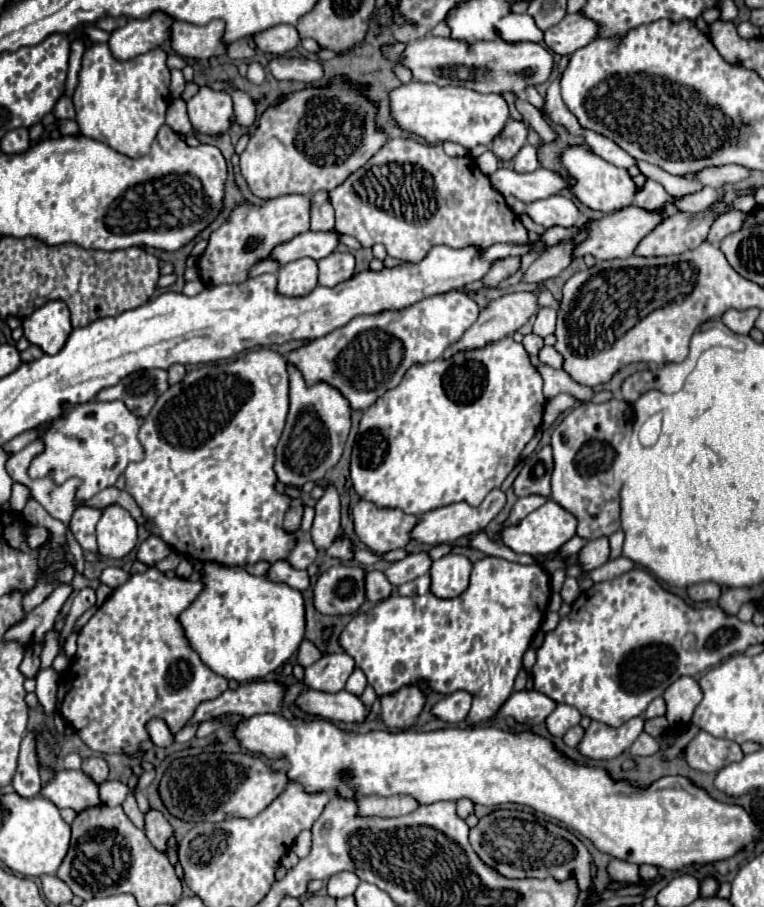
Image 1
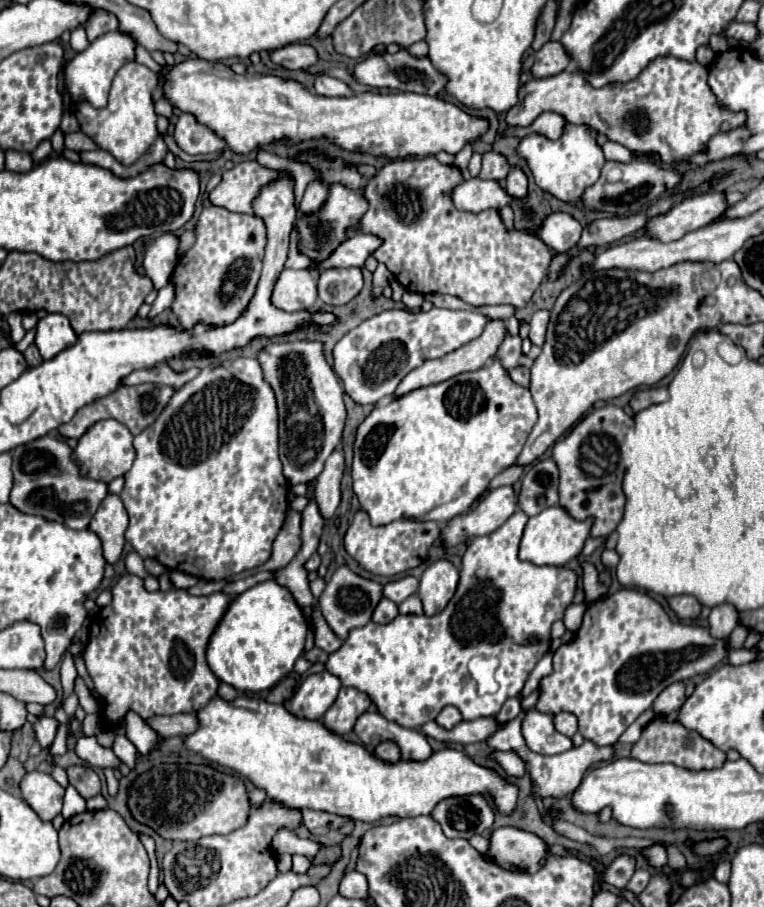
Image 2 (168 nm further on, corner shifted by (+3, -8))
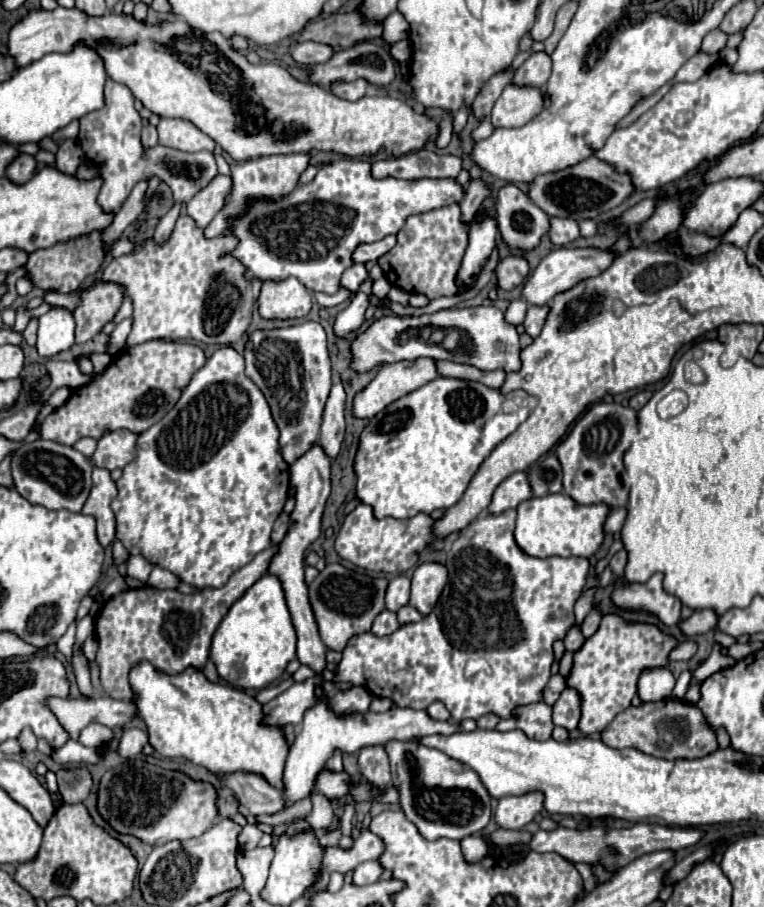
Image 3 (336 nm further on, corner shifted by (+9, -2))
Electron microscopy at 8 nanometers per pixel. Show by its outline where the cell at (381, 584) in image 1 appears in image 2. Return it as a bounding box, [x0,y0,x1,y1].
[372,598,398,624]

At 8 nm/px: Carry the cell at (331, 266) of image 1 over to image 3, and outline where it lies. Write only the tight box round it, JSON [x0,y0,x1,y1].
[340,264,368,292]

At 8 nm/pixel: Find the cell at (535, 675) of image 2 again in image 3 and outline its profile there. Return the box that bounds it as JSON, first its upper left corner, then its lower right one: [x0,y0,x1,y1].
[496,702,554,740]

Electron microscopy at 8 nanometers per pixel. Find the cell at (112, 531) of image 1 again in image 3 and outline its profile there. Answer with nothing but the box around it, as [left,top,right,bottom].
[82,468,116,548]

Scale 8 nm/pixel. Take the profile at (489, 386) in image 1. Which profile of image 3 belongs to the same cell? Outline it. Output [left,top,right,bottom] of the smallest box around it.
[354,376,536,518]

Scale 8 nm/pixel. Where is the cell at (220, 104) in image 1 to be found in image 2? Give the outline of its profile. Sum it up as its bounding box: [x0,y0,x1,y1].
[174,114,224,154]

